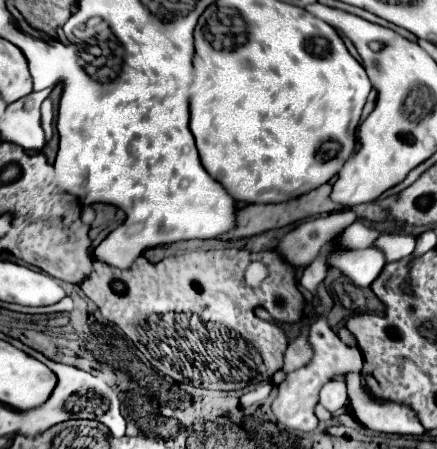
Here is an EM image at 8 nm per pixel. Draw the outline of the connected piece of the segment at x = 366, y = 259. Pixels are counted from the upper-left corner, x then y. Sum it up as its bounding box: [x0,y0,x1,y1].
[326,242,388,286]

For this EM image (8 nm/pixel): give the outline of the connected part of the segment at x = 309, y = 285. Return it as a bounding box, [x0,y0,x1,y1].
[300,258,328,294]

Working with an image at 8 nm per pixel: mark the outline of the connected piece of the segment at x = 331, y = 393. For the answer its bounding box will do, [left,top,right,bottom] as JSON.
[320,378,348,412]

